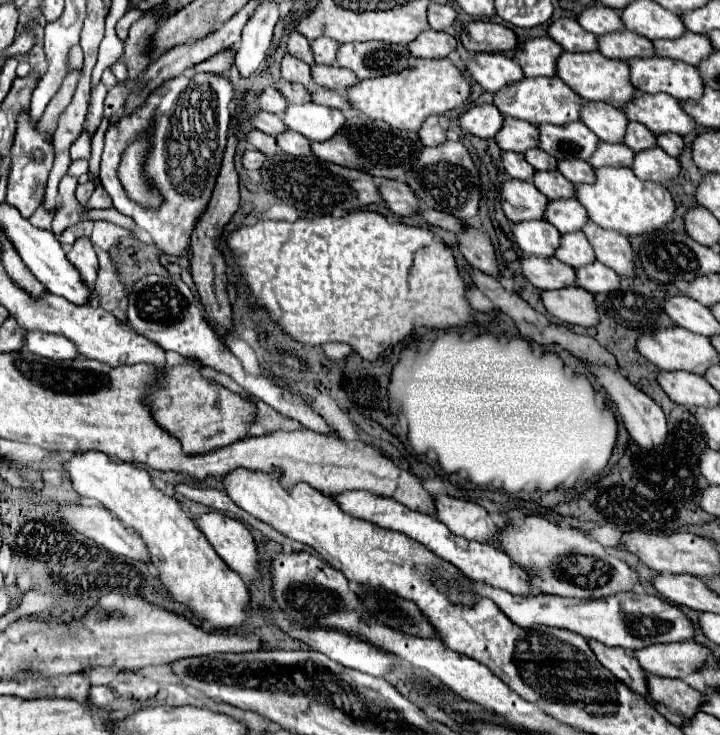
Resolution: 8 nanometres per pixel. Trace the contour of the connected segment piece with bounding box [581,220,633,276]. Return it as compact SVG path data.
M591 220L581 230L599 262L619 272L619 276L633 276L633 248L623 234L603 230Z

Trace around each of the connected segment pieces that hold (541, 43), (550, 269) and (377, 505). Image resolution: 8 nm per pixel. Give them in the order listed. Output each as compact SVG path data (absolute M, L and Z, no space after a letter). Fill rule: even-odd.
M531 38L513 50L513 58L525 76L553 76L555 60L563 50L551 38Z
M521 256L521 274L539 290L575 286L575 270L559 260L541 256Z
M341 492L341 494L331 494L331 498L341 506L341 510L345 514L349 514L353 518L359 518L359 520L365 520L371 524L379 524L381 528L389 528L395 532L403 532L411 540L423 544L427 550L435 552L445 562L457 566L471 580L493 584L495 588L503 588L511 594L523 594L523 596L535 594L535 590L527 584L527 574L523 570L519 570L517 564L513 564L511 558L505 552L497 550L493 544L465 540L461 536L455 536L455 534L447 532L447 528L443 528L443 524L439 524L439 520L435 520L433 516L409 510L393 498L375 496L371 492Z

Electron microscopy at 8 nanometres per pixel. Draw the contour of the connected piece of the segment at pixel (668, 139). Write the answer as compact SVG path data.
M663 132L663 134L657 134L657 146L663 148L669 156L679 156L683 150L683 138L679 134Z

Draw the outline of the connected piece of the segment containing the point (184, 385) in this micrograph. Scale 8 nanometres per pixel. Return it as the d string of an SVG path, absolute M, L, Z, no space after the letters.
M193 362L169 368L169 372L149 388L145 400L151 404L151 416L157 426L175 436L181 442L183 452L189 456L207 454L245 438L247 428L255 420L253 404L243 400L239 394L205 380L199 366Z

